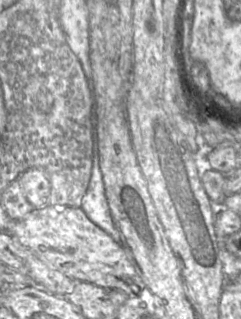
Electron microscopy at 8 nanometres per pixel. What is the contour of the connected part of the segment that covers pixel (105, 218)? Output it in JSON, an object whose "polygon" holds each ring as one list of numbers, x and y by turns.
{"polygon":[[96,120,95,127,92,127,92,141,93,141,93,164,92,164,92,173,89,181,89,185,87,191,82,199,81,209,84,211,86,216,89,218,91,222,101,228,104,232,106,232,109,236,111,236,115,242,121,244,121,235,118,229,115,227,112,216,110,213,108,201,105,194,105,187,102,178,102,173,99,165,99,151,98,151,98,138,96,131]]}

